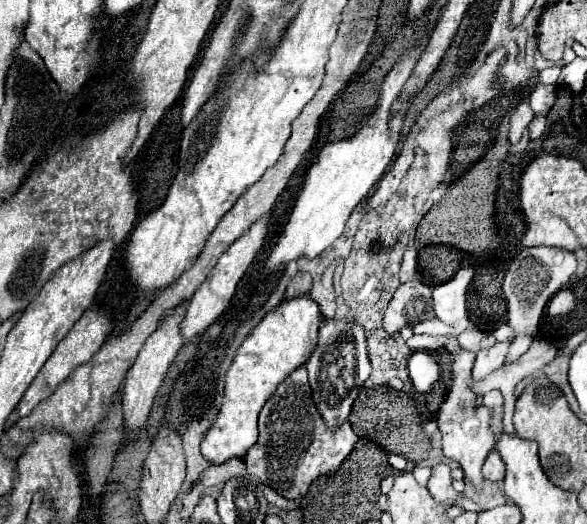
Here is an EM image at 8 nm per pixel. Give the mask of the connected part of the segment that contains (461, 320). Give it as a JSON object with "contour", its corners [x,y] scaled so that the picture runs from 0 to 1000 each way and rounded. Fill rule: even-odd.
{"contour":[[[785,511],[765,538],[738,550],[738,592],[744,603],[751,603],[751,611],[775,622],[772,641],[806,622],[792,584],[792,557],[806,523],[806,511]]]}

